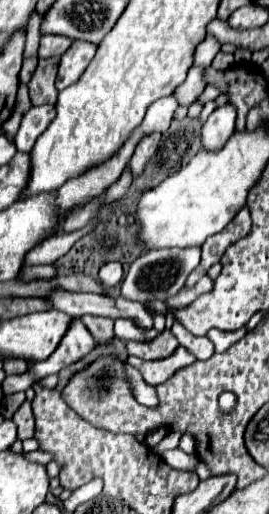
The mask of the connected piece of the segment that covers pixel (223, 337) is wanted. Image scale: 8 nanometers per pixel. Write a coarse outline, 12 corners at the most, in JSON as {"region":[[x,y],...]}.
{"region":[[246,326],[233,332],[212,328],[207,338],[222,353],[243,338]]}

